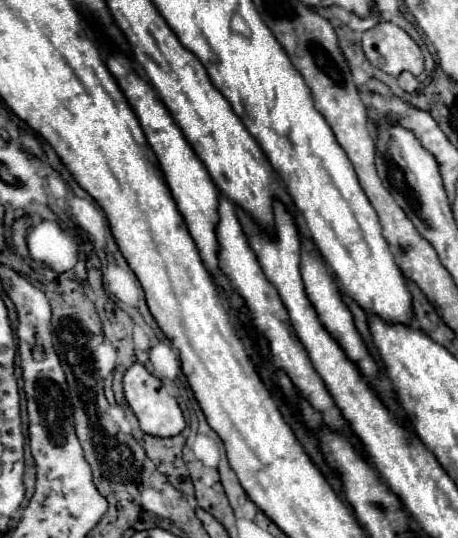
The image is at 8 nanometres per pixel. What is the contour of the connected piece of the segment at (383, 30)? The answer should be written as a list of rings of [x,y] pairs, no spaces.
[[[378,23],[376,27],[364,31],[362,49],[374,67],[394,77],[402,71],[410,71],[418,77],[424,69],[420,47],[394,23]]]

